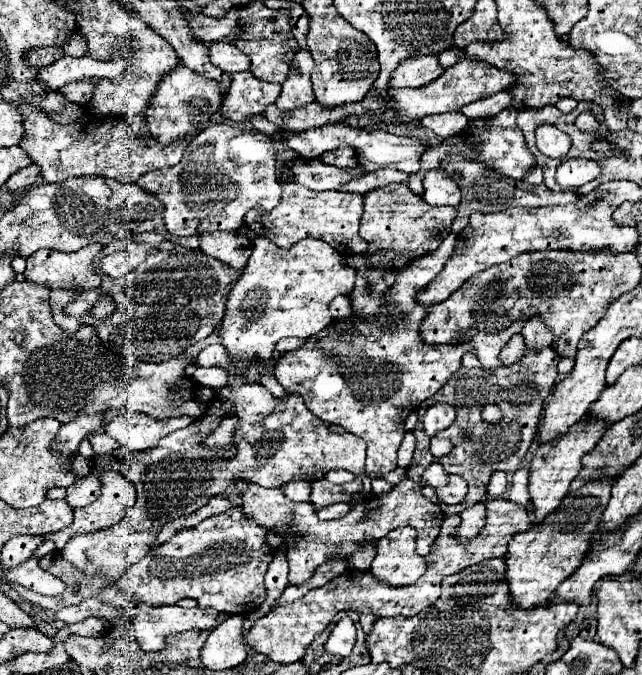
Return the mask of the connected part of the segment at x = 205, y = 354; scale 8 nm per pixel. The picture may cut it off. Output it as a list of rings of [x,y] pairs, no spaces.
[[[208,345],[208,347],[204,347],[204,349],[198,353],[196,363],[198,363],[200,367],[212,367],[212,365],[216,365],[216,367],[226,367],[226,369],[230,369],[230,367],[228,367],[228,363],[230,363],[228,353],[226,353],[226,349],[220,347],[220,345]]]

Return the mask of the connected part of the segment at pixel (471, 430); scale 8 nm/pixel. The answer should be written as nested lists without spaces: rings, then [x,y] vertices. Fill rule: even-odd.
[[[528,347],[526,357],[522,357],[518,363],[514,363],[510,367],[498,367],[492,371],[460,367],[460,371],[444,385],[444,389],[438,391],[438,395],[434,395],[432,399],[424,401],[418,407],[420,421],[414,429],[418,447],[414,451],[414,459],[412,459],[406,475],[410,479],[414,479],[416,483],[422,483],[424,469],[428,469],[430,463],[438,461],[440,465],[444,465],[446,473],[456,473],[456,475],[464,477],[468,483],[468,495],[464,497],[462,503],[446,505],[448,515],[462,513],[464,509],[482,501],[492,473],[496,473],[496,471],[514,473],[520,467],[522,457],[526,455],[526,451],[532,443],[542,407],[544,407],[544,403],[546,403],[546,399],[554,387],[554,381],[558,375],[558,369],[556,369],[558,361],[560,361],[560,357],[556,355],[556,351],[552,351],[552,347],[542,347],[542,349],[530,349]],[[434,403],[452,403],[458,411],[456,423],[452,423],[448,429],[436,433],[436,437],[444,437],[444,439],[450,439],[454,443],[454,449],[450,451],[450,455],[446,455],[442,459],[436,459],[430,453],[430,437],[422,429],[422,417],[424,417],[426,409]],[[488,403],[498,405],[502,409],[504,415],[498,423],[486,423],[482,419],[484,405],[488,405]]]

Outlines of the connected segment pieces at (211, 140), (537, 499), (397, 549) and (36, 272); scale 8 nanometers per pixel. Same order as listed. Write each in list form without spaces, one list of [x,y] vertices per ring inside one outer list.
[[[214,123],[206,127],[192,139],[178,165],[144,173],[138,185],[162,201],[166,229],[172,235],[236,231],[244,223],[248,209],[260,205],[270,211],[280,201],[276,149],[270,137],[258,133],[250,123]]]
[[[578,421],[576,425],[570,427],[568,433],[556,437],[552,443],[546,443],[544,447],[538,447],[538,451],[532,457],[530,463],[530,483],[528,483],[528,493],[530,493],[530,503],[534,505],[534,525],[546,519],[566,497],[570,481],[580,473],[582,465],[580,459],[596,447],[600,437],[604,435],[606,427],[602,421]]]
[[[398,527],[396,531],[382,537],[376,545],[376,557],[370,573],[374,579],[392,587],[404,587],[420,579],[426,571],[424,557],[416,555],[416,529]]]
[[[100,243],[88,245],[76,253],[62,253],[52,249],[40,249],[26,259],[26,279],[46,285],[50,289],[96,289],[102,285],[102,277],[94,271],[92,259],[102,251]]]

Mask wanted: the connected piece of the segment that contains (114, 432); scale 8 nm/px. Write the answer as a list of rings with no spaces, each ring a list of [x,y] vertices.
[[[126,411],[116,415],[110,423],[106,423],[106,433],[118,441],[124,449],[144,451],[154,447],[164,435],[188,427],[194,423],[194,417],[174,417],[174,419],[150,419],[144,413]]]

